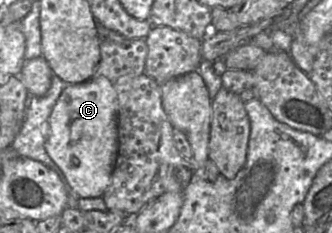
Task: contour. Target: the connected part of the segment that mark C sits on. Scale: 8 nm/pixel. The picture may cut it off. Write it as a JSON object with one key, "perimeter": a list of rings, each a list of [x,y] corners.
{"perimeter":[[[94,76],[88,81],[65,86],[49,116],[49,135],[45,150],[79,197],[102,197],[110,185],[118,152],[117,97],[109,79]]]}

